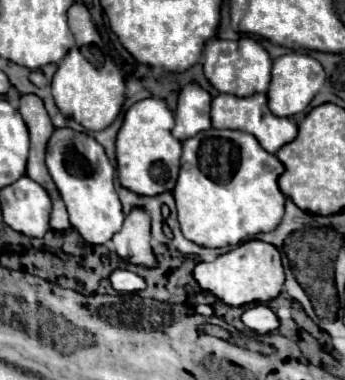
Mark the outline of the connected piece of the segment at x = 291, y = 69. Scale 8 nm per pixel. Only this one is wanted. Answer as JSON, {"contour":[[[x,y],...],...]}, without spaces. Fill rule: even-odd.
{"contour":[[[297,52],[279,56],[277,60],[273,60],[271,86],[267,92],[269,110],[275,116],[285,116],[285,118],[291,118],[291,116],[303,112],[309,106],[309,102],[313,100],[313,96],[319,92],[323,82],[325,82],[325,70],[323,70],[321,62],[317,62],[315,58],[311,58],[307,54],[297,54]]]}

